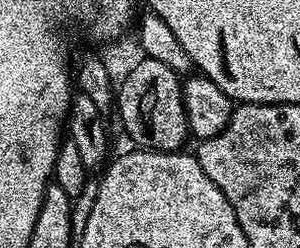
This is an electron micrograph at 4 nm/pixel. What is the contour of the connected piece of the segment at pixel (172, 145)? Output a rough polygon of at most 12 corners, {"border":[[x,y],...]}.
{"border":[[140,58],[115,113],[134,146],[175,153],[191,134],[182,78]]}

